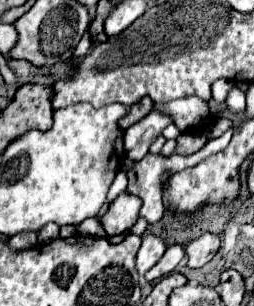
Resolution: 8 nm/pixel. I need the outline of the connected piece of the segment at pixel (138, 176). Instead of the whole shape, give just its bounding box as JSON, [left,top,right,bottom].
[125,128,233,224]

